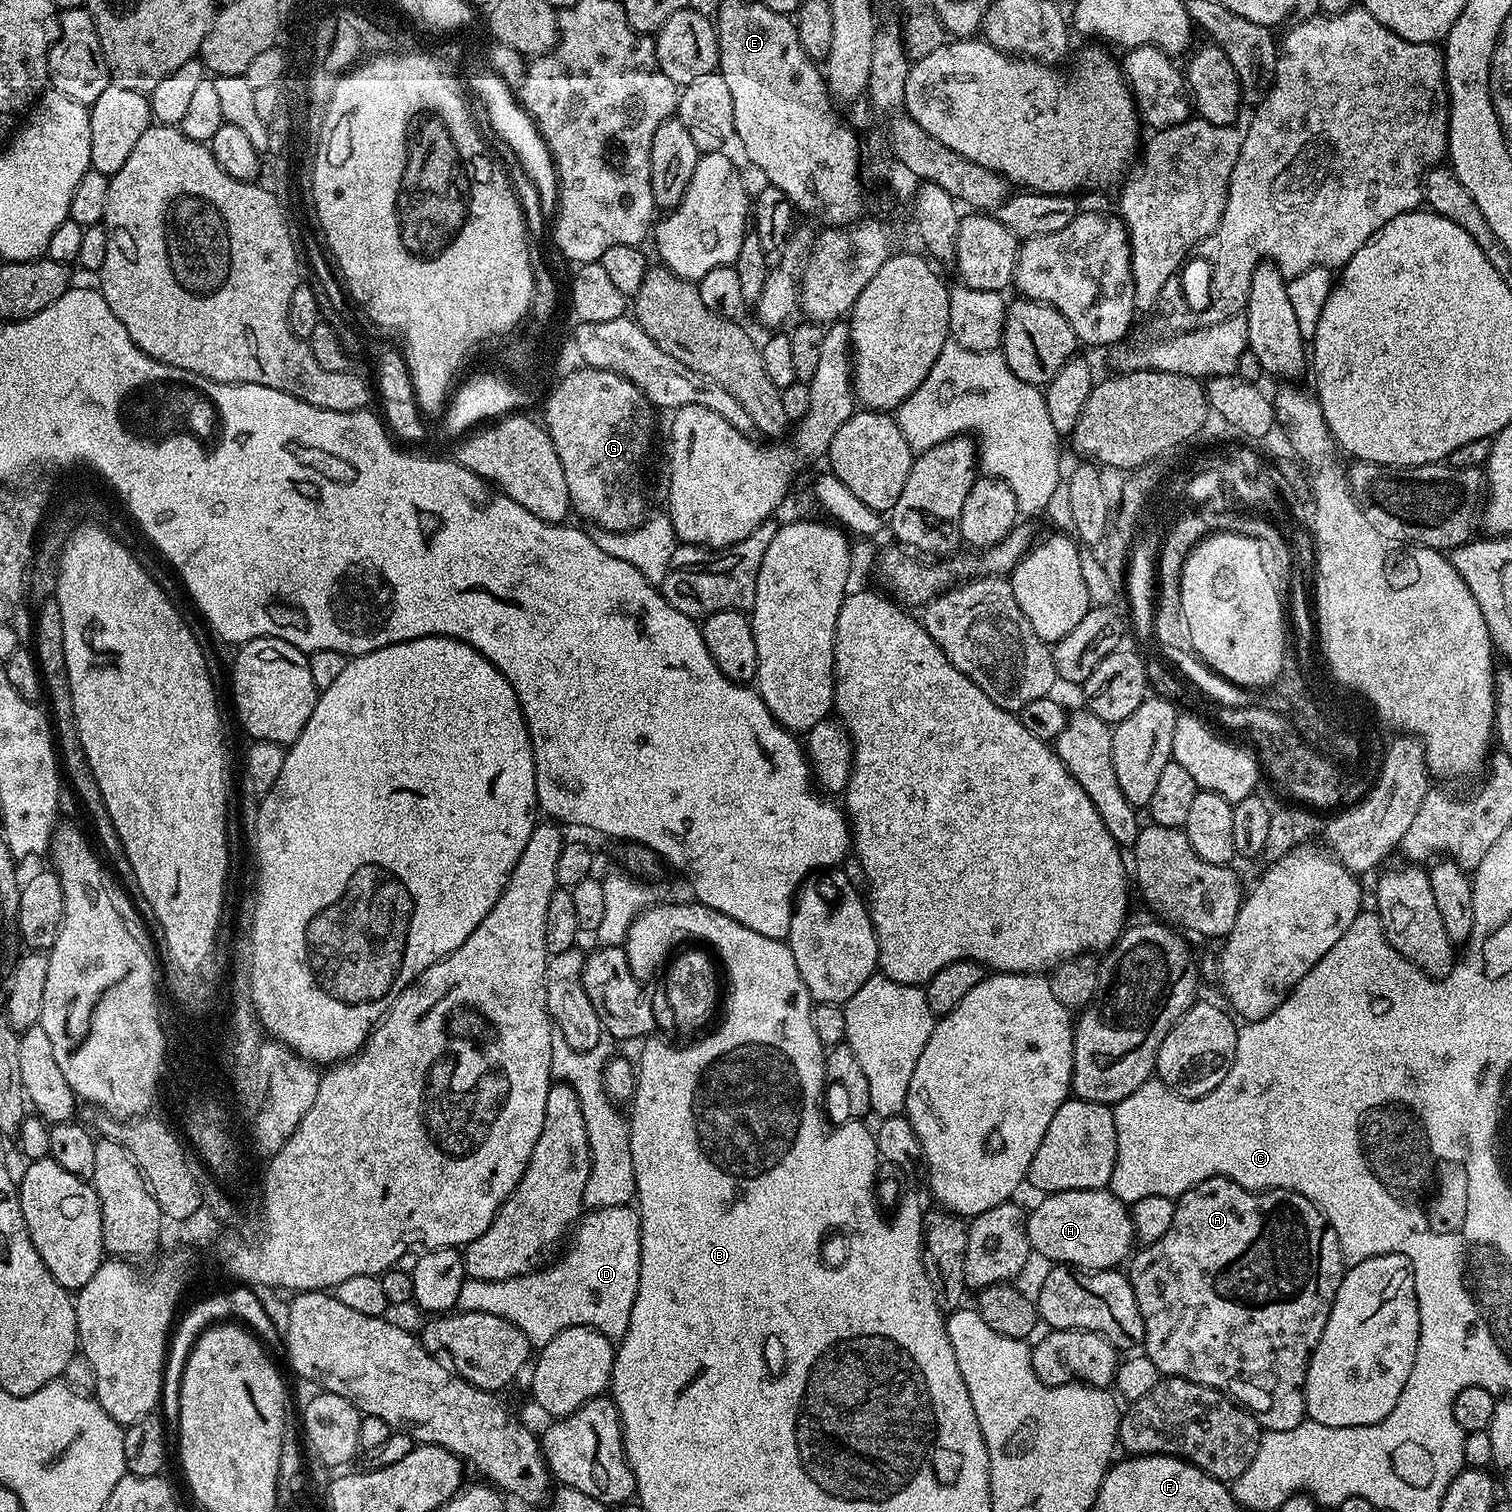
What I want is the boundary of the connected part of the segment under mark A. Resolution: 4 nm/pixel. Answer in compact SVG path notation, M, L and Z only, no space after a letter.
M1215 1176L1194 1185L1178 1197L1174 1210L1174 1222L1170 1222L1170 1230L1166 1230L1166 1234L1162 1234L1158 1242L1141 1247L1131 1257L1131 1264L1130 1279L1134 1298L1138 1302L1138 1310L1144 1319L1142 1348L1150 1358L1150 1362L1154 1362L1157 1373L1165 1377L1177 1376L1190 1382L1198 1382L1202 1386L1210 1386L1224 1393L1225 1396L1236 1401L1241 1408L1246 1408L1253 1413L1261 1429L1270 1432L1294 1430L1294 1426L1298 1426L1306 1419L1304 1379L1308 1373L1308 1359L1312 1357L1312 1352L1318 1346L1318 1338L1322 1338L1326 1318L1330 1318L1330 1310L1334 1306L1338 1286L1346 1271L1346 1261L1338 1246L1338 1234L1334 1234L1328 1219L1316 1207L1315 1202L1285 1188L1274 1188L1267 1192L1251 1192L1238 1186L1238 1182L1226 1176Z

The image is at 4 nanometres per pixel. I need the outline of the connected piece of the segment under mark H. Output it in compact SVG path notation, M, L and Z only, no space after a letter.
M1087 1188L1086 1191L1082 1190L1070 1190L1069 1192L1053 1192L1045 1195L1044 1200L1040 1205L1037 1206L1033 1212L1029 1211L1026 1216L1026 1231L1028 1233L1028 1243L1032 1246L1032 1251L1038 1257L1045 1256L1046 1259L1052 1260L1048 1262L1055 1262L1060 1266L1075 1266L1080 1270L1091 1270L1094 1272L1103 1272L1105 1270L1116 1270L1121 1267L1120 1263L1127 1261L1129 1257L1133 1255L1134 1247L1137 1243L1136 1239L1136 1225L1132 1223L1132 1214L1129 1205L1123 1204L1113 1192L1105 1190L1104 1188Z

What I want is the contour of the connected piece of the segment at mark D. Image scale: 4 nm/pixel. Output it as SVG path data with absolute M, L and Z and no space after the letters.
M626 1204L589 1211L581 1215L567 1244L568 1253L549 1268L541 1267L539 1270L527 1272L524 1276L505 1280L465 1279L462 1290L458 1294L456 1308L462 1312L489 1312L498 1318L506 1318L506 1322L518 1326L518 1330L526 1334L529 1345L532 1346L549 1344L558 1334L562 1334L562 1330L570 1326L586 1326L601 1332L608 1340L620 1341L630 1326L630 1314L634 1310L634 1298L638 1294L639 1211Z

